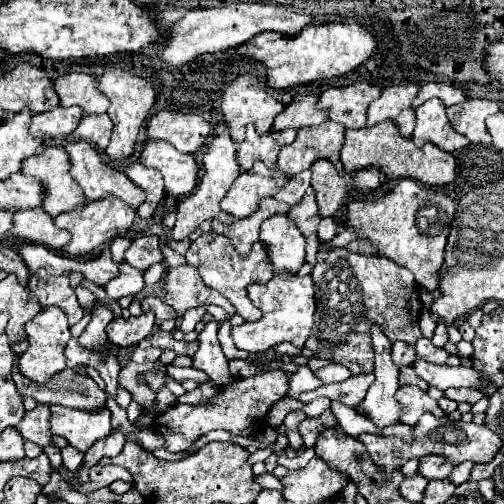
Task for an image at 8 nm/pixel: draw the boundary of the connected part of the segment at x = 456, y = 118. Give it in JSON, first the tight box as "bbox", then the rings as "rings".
{"bbox":[447,99,499,145],"rings":[[[467,99],[465,103],[451,105],[447,109],[447,115],[453,123],[453,127],[471,139],[475,145],[489,145],[491,135],[487,133],[485,119],[487,115],[493,115],[499,111],[499,105],[491,99]]]}

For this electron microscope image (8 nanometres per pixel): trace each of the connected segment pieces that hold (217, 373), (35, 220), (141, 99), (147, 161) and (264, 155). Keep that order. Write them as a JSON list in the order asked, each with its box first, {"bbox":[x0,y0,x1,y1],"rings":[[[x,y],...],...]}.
[{"bbox":[192,321,233,387],"rings":[[[211,321],[204,326],[197,338],[198,350],[193,357],[192,367],[203,370],[210,379],[222,387],[233,381],[228,370],[228,359],[225,357],[218,340],[219,324]]]},{"bbox":[7,207,71,249],"rings":[[[41,207],[17,211],[17,215],[15,215],[15,225],[13,225],[11,233],[7,233],[7,235],[19,237],[19,239],[31,241],[31,243],[41,243],[41,245],[53,247],[53,249],[61,249],[61,247],[65,247],[65,245],[71,241],[71,233],[69,233],[67,229],[59,229],[59,227],[55,225],[55,219],[53,219],[51,215],[47,215]]]},{"bbox":[99,67,155,161],"rings":[[[113,67],[111,71],[103,73],[99,79],[99,89],[109,97],[111,101],[111,107],[107,109],[111,121],[115,123],[113,127],[113,135],[111,135],[111,141],[107,145],[107,155],[113,159],[113,161],[119,161],[127,155],[133,153],[133,147],[135,147],[135,141],[137,141],[137,133],[139,133],[139,127],[145,123],[145,119],[149,117],[149,111],[155,103],[155,89],[149,81],[145,81],[143,77],[131,73],[131,71],[125,71],[125,69],[119,69],[119,67]]]},{"bbox":[139,139,197,197],"rings":[[[149,139],[143,145],[139,163],[159,169],[165,181],[165,189],[175,197],[191,193],[197,183],[197,163],[193,155],[177,151],[167,141]]]},{"bbox":[237,125,297,171],"rings":[[[247,125],[247,137],[237,145],[237,161],[243,171],[249,171],[255,161],[265,161],[267,167],[275,167],[281,145],[293,143],[297,137],[297,129],[269,131],[259,133],[255,125]]]}]

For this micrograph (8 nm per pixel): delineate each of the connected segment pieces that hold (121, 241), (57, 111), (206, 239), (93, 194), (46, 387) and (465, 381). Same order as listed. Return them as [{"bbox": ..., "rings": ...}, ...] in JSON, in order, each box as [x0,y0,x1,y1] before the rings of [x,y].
[{"bbox":[109,237,131,265],"rings":[[[115,237],[115,239],[109,243],[109,249],[111,249],[113,261],[115,261],[117,265],[125,261],[125,249],[129,249],[129,243],[131,243],[129,237]]]},{"bbox":[31,105,83,139],"rings":[[[57,105],[51,111],[33,115],[31,131],[35,131],[35,135],[39,135],[43,139],[71,135],[75,131],[75,127],[79,125],[81,117],[83,117],[81,107],[61,107],[61,105]]]},{"bbox":[185,231,273,321],"rings":[[[209,231],[209,233],[203,233],[197,241],[191,243],[189,251],[185,253],[185,259],[189,265],[195,265],[203,283],[213,287],[215,291],[219,291],[225,299],[229,299],[235,307],[235,311],[245,319],[245,321],[255,321],[259,319],[263,313],[251,303],[249,295],[247,295],[247,285],[257,281],[257,283],[265,283],[273,277],[273,263],[269,259],[269,251],[267,247],[257,241],[253,247],[251,247],[251,253],[241,257],[235,247],[231,245],[231,239],[227,235],[217,235],[215,231]]]},{"bbox":[63,141,145,209],"rings":[[[69,141],[69,143],[65,143],[63,149],[65,149],[65,153],[67,153],[69,159],[71,159],[71,175],[73,175],[73,177],[77,179],[77,183],[83,187],[87,199],[95,201],[95,199],[101,199],[101,197],[105,197],[105,195],[117,195],[119,199],[123,199],[125,203],[129,203],[133,209],[137,209],[139,203],[143,203],[143,197],[145,197],[143,189],[137,187],[123,171],[113,169],[109,163],[105,163],[105,161],[101,159],[99,151],[97,151],[91,143],[87,143],[87,141]]]},{"bbox":[13,361,105,407],"rings":[[[17,361],[13,363],[13,379],[19,387],[19,393],[25,397],[33,397],[39,403],[59,403],[67,407],[103,407],[105,405],[105,393],[97,387],[93,379],[77,377],[73,369],[65,369],[65,383],[55,383],[55,375],[45,384],[33,383],[31,379],[25,379],[21,375],[21,369]]]},{"bbox":[411,357,495,397],"rings":[[[417,357],[411,365],[415,369],[415,373],[427,381],[429,385],[445,391],[449,387],[467,387],[467,389],[479,389],[483,391],[485,397],[489,397],[491,393],[495,393],[495,387],[487,385],[483,387],[483,383],[479,381],[479,373],[473,367],[449,367],[449,365],[435,365],[435,363],[427,363],[425,359]]]}]

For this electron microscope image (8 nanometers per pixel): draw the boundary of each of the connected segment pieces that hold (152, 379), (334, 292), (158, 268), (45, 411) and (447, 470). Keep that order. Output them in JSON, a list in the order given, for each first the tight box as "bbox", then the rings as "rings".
[{"bbox":[137,361,167,393],"rings":[[[159,361],[159,369],[155,369],[155,371],[145,371],[145,373],[139,373],[137,377],[139,377],[139,381],[141,381],[143,385],[151,387],[151,389],[157,393],[157,391],[159,391],[159,389],[165,385],[165,369],[167,369],[167,365]]]},{"bbox":[305,247,421,367],"rings":[[[331,247],[317,253],[317,263],[313,267],[313,283],[315,283],[315,331],[311,331],[311,337],[307,339],[305,347],[313,351],[315,357],[327,357],[335,363],[341,363],[347,367],[349,361],[373,361],[371,351],[371,337],[369,327],[379,323],[383,331],[389,335],[391,341],[405,341],[409,345],[415,345],[415,341],[421,337],[419,331],[419,313],[421,313],[421,301],[419,301],[419,285],[415,283],[409,269],[397,265],[395,261],[379,255],[361,255],[353,253],[345,247]]]},{"bbox":[145,263,163,285],"rings":[[[159,263],[159,265],[151,265],[147,271],[145,271],[145,283],[147,285],[153,285],[153,283],[157,283],[157,281],[161,281],[163,279],[163,265]]]},{"bbox":[17,405,53,447],"rings":[[[37,405],[33,411],[27,411],[17,429],[25,439],[35,441],[41,447],[53,445],[53,435],[49,431],[49,405]]]},{"bbox":[419,453,455,479],"rings":[[[429,453],[429,455],[423,455],[423,457],[421,457],[419,473],[421,473],[421,475],[427,475],[427,479],[445,479],[445,477],[451,475],[453,467],[455,467],[455,465],[449,463],[443,455]]]}]

